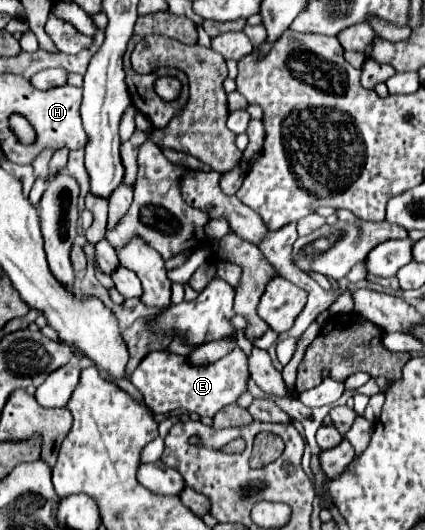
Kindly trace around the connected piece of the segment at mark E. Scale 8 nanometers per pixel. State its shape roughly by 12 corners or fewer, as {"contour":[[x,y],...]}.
{"contour":[[150,352],[130,382],[154,414],[214,416],[246,392],[246,354],[208,366]]}

